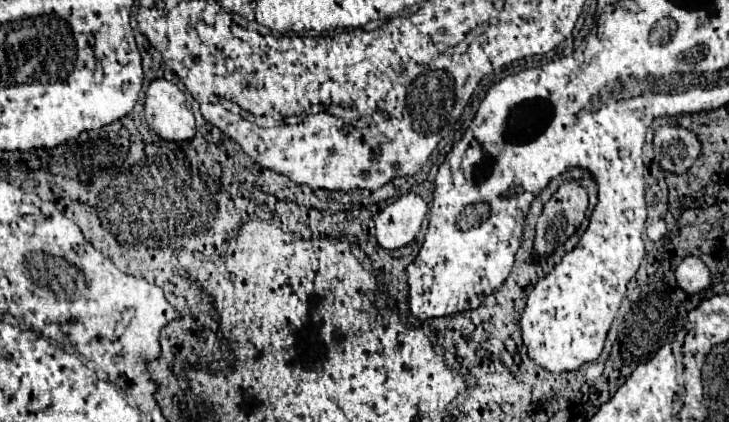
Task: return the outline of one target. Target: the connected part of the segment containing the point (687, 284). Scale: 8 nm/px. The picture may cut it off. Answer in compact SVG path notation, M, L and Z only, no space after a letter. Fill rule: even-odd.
M688 256L676 268L676 283L684 293L694 295L712 283L712 275L702 259Z

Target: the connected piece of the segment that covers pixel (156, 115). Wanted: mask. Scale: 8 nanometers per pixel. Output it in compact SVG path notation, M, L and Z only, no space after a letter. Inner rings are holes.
M166 79L152 81L144 107L150 129L164 141L190 141L196 135L194 115L176 84Z

